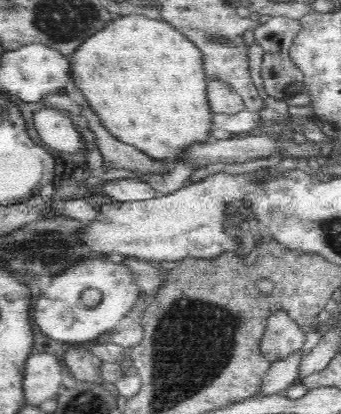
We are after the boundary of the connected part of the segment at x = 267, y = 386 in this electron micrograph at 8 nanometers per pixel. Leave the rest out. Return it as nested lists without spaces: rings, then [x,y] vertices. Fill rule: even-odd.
[[[299,349],[295,353],[289,353],[285,359],[279,359],[275,363],[269,364],[267,375],[263,377],[261,389],[259,389],[259,393],[256,393],[256,395],[271,396],[283,393],[286,388],[299,378],[298,369],[302,357],[303,355]]]

